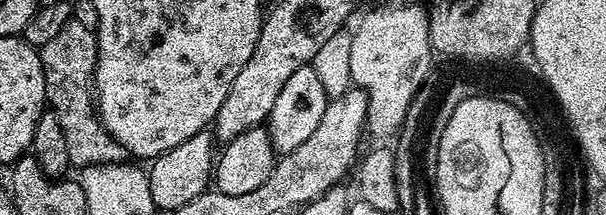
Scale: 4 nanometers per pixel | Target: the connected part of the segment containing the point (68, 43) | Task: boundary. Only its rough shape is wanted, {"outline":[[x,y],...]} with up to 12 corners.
{"outline":[[75,18],[38,48],[75,169],[121,163],[97,114],[96,32]]}

